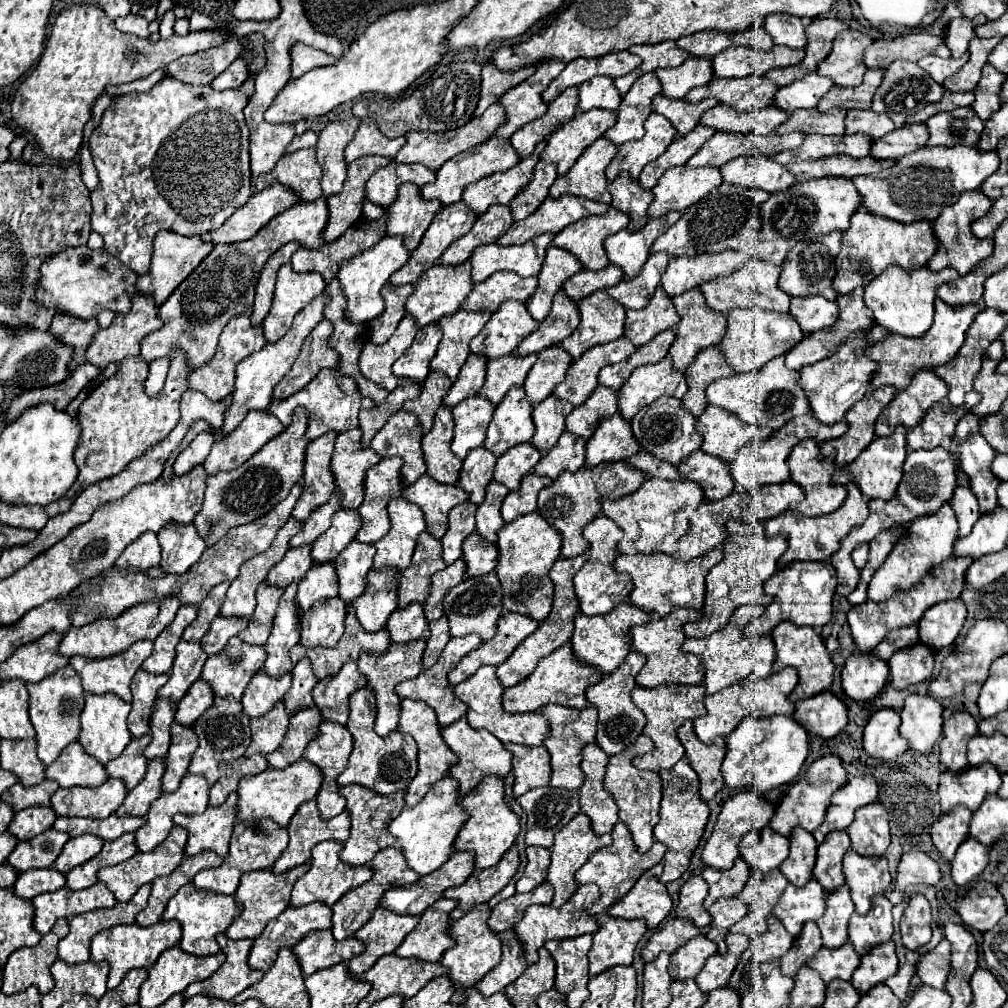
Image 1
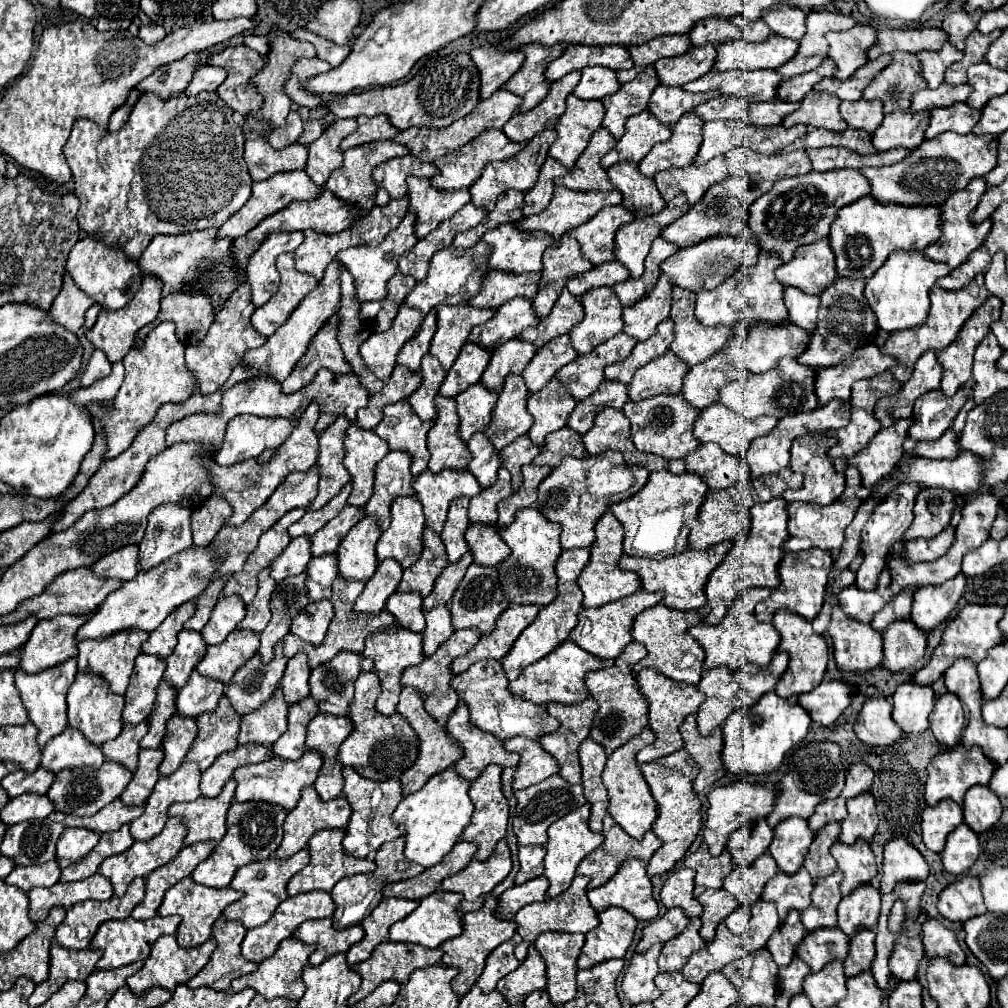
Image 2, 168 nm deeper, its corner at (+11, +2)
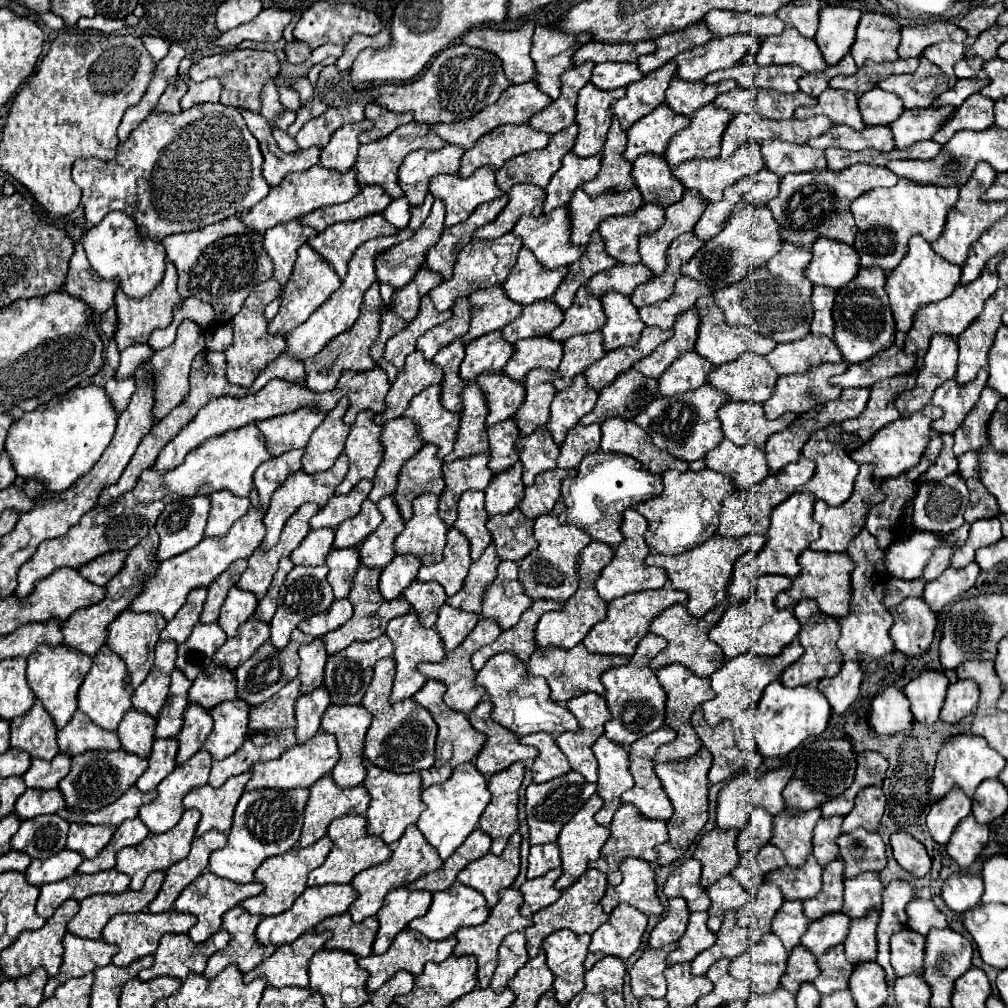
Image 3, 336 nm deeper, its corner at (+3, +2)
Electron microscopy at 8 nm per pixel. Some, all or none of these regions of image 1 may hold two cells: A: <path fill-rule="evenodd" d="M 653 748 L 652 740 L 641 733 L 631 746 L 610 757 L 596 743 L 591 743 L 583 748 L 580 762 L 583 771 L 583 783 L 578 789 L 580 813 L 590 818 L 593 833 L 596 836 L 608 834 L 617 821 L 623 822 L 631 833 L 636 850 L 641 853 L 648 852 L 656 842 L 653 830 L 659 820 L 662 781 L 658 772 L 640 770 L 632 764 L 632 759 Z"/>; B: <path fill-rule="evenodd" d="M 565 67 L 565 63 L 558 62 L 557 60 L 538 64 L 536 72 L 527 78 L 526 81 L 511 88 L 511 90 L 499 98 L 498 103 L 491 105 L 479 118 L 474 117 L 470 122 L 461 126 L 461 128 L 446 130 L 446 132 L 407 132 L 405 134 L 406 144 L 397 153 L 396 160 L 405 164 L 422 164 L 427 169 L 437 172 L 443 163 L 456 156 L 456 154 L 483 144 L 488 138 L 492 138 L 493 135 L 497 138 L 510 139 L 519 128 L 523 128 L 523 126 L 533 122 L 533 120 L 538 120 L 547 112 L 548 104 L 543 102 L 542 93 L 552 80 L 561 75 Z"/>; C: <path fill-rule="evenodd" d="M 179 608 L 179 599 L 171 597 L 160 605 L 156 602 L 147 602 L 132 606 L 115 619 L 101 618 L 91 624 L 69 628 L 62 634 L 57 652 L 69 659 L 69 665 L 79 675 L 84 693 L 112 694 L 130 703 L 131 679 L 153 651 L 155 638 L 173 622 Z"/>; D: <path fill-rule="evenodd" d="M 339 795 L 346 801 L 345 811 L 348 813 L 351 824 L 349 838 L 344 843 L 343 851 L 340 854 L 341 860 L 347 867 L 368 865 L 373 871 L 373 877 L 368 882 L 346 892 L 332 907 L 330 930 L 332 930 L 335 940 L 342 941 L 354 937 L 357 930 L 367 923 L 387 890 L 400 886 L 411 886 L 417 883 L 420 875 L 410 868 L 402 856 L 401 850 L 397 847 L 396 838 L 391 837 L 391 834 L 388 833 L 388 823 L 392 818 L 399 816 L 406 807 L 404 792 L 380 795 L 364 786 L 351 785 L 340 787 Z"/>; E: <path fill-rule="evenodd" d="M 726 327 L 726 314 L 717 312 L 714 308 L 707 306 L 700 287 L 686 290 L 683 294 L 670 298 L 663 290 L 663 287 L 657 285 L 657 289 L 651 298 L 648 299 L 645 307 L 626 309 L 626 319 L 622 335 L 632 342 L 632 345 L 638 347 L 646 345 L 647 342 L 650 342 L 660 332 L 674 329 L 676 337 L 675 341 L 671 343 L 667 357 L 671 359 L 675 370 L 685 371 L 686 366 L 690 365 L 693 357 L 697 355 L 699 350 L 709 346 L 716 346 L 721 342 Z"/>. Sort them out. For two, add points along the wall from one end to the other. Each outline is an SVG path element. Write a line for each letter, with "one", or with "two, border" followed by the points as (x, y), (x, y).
A: two, border (610, 757), (605, 766), (602, 785), (612, 797), (617, 807), (619, 820)
B: two, border (497, 104), (504, 109), (505, 115), (504, 120), (496, 128), (494, 134)
C: two, border (153, 641), (137, 640), (121, 653), (97, 660), (87, 660), (82, 656), (68, 658)
D: two, border (396, 846), (383, 847), (368, 862), (368, 865)
E: two, border (672, 298), (671, 301), (674, 305), (675, 313), (679, 318), (673, 326), (674, 328)

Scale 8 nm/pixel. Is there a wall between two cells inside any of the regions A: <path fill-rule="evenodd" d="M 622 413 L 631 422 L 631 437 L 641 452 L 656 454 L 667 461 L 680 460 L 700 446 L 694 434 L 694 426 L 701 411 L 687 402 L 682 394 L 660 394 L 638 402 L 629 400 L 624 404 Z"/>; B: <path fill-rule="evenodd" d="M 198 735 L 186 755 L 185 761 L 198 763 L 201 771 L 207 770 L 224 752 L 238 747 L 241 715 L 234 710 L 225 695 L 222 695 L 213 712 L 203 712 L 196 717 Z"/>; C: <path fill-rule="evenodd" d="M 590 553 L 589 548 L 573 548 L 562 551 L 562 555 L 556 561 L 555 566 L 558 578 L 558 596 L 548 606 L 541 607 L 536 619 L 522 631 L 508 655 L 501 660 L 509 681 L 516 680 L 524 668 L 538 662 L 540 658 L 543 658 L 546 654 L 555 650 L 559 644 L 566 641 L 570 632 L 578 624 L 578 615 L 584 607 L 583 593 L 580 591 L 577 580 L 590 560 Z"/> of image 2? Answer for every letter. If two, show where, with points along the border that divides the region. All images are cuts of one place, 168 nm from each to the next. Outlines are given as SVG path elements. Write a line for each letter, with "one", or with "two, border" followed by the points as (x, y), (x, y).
A: one
B: one
C: one

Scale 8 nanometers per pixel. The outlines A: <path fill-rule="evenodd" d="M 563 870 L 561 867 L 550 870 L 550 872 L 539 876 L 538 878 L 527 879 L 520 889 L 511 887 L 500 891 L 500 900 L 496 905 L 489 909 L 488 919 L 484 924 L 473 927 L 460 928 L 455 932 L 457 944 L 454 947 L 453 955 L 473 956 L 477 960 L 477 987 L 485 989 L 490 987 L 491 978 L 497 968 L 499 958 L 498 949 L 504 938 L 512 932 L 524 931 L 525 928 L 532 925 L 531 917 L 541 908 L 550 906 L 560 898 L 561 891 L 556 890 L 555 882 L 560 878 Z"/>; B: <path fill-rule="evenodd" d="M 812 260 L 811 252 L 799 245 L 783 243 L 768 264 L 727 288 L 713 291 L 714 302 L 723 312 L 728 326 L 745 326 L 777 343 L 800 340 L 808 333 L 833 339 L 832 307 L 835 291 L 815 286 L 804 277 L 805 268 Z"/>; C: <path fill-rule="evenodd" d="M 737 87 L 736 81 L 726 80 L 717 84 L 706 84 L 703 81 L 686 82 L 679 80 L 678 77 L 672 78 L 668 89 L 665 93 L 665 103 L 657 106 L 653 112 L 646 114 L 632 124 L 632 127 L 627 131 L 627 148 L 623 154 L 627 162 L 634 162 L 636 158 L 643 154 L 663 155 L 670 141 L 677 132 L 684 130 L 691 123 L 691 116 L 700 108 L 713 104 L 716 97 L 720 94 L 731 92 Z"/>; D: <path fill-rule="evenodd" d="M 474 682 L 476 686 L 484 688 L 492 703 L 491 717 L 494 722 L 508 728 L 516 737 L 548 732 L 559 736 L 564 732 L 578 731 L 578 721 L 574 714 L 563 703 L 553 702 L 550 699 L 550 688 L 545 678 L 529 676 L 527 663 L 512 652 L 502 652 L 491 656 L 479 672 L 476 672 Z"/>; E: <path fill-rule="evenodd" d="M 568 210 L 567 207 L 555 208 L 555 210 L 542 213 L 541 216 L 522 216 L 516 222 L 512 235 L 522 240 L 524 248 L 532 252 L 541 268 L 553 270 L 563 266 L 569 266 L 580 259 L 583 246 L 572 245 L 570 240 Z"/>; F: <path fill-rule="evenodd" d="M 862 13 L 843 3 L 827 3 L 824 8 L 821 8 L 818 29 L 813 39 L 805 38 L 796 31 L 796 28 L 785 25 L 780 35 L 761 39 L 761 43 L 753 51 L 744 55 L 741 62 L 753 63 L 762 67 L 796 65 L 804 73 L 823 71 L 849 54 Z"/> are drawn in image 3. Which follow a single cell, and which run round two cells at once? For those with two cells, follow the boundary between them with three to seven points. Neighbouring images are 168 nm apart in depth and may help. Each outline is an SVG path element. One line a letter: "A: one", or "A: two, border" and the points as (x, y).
A: two, border (520, 889), (522, 900), (518, 910), (522, 916), (530, 919)
B: two, border (813, 287), (810, 294), (810, 332)
C: two, border (665, 102), (677, 113), (690, 117)
D: one
E: one
F: two, border (813, 38), (822, 58), (829, 64)

